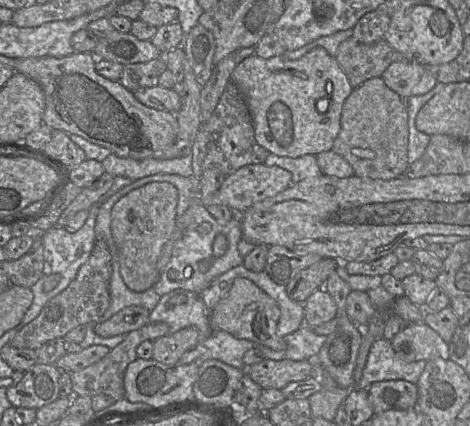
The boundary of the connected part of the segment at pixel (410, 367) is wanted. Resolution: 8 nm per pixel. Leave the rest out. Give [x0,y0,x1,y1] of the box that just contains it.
[358,339,426,391]

